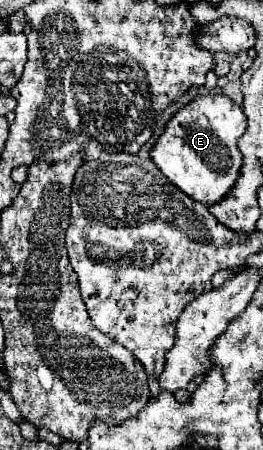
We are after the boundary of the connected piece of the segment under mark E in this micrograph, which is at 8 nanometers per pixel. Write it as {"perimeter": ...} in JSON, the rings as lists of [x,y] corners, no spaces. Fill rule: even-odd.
{"perimeter":[[[197,97],[167,123],[165,133],[151,149],[151,159],[161,169],[161,173],[193,201],[215,205],[235,187],[239,179],[243,155],[237,149],[237,141],[247,129],[245,121],[247,117],[243,109],[231,103],[229,97]]]}

